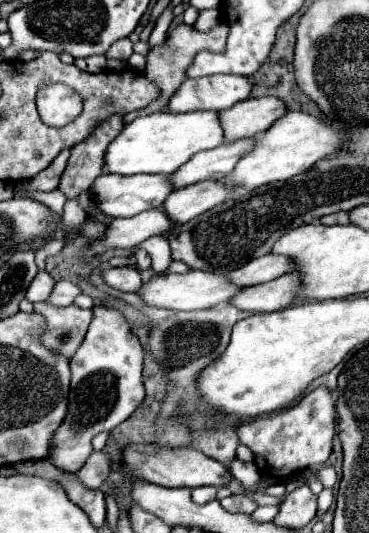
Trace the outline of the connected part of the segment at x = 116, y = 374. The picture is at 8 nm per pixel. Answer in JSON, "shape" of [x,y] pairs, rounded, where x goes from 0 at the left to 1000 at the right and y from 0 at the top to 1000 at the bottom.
{"shape":[[[252,576],[252,602],[241,621],[198,666],[192,681],[192,730],[182,779],[165,801],[144,812],[127,865],[154,880],[203,887],[247,854],[247,824],[274,809],[301,809],[333,794],[388,752],[388,655],[360,629],[339,595],[312,580]]]}

